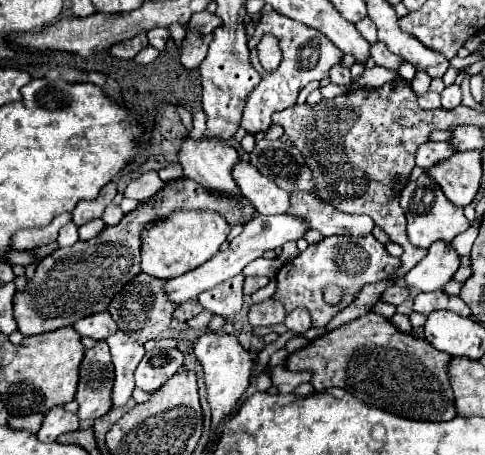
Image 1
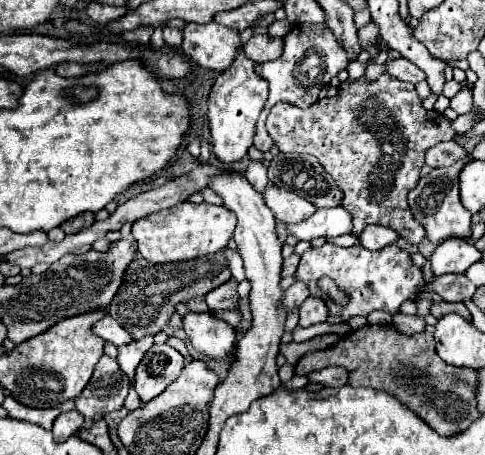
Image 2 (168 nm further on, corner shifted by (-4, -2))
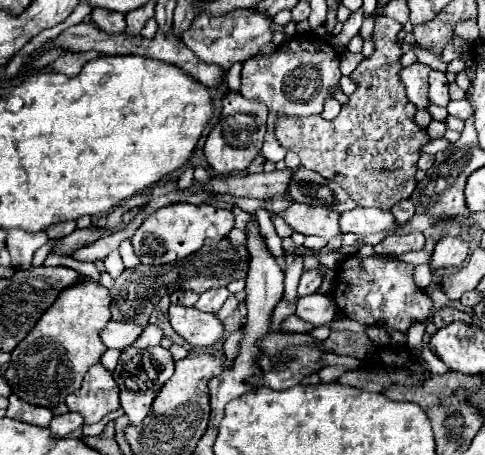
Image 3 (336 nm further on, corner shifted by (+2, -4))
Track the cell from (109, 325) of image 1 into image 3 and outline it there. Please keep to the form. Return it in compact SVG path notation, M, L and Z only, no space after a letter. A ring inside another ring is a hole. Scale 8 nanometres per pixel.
M110 320L106 324L106 328L100 332L100 338L106 344L106 348L124 350L136 342L136 338L142 334L142 330L144 328L134 322L112 322Z

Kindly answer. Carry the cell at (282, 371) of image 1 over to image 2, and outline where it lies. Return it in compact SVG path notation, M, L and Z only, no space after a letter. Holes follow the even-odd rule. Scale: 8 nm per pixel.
M322 368L322 370L314 370L314 372L310 372L308 376L306 376L312 384L322 384L322 386L330 386L330 388L340 388L340 386L344 386L346 384L346 378L348 378L348 374L346 374L346 370L342 370L342 368Z

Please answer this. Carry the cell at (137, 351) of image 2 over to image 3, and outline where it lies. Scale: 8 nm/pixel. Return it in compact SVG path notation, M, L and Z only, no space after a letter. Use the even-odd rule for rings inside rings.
M148 324L146 326L146 330L142 332L142 336L136 340L136 348L148 348L148 346L156 346L156 344L160 344L160 340L164 338L164 332L158 328L158 326L152 326L152 324Z

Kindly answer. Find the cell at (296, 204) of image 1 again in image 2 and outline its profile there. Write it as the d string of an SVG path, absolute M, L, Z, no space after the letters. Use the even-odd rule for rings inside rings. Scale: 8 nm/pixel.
M372 224L372 226L366 226L366 228L360 232L360 236L356 236L356 238L358 238L358 244L360 244L360 246L364 246L364 248L368 248L368 250L378 250L380 246L392 244L392 242L398 238L398 234L396 234L394 230L390 230L390 228Z

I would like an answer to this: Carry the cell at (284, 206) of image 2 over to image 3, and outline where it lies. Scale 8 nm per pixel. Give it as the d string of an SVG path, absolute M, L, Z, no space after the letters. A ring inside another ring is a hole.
M292 204L284 216L282 216L294 232L306 234L306 236L322 236L324 240L340 238L340 214L320 208L320 206L308 206L308 204Z

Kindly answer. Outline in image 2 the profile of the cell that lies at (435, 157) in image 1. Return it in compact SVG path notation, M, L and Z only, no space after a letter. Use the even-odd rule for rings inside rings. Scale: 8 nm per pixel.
M454 140L450 142L440 142L438 146L432 146L426 150L426 164L430 168L440 168L440 166L452 166L456 164L458 160L466 158L468 152L456 144Z

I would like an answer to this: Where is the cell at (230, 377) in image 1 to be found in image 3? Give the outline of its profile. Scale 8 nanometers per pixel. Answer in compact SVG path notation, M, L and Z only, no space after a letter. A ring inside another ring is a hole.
M172 304L168 308L168 320L178 336L192 346L212 346L224 336L224 326L214 314L204 314L196 308Z

